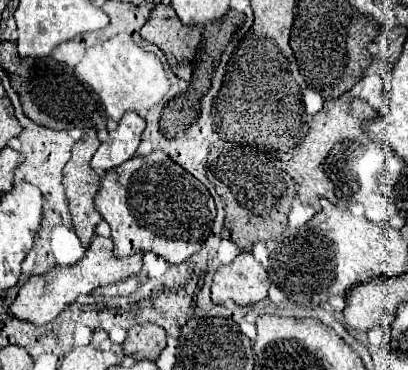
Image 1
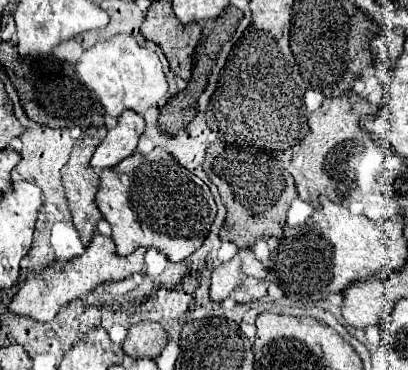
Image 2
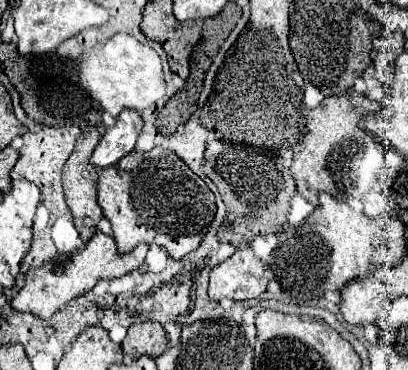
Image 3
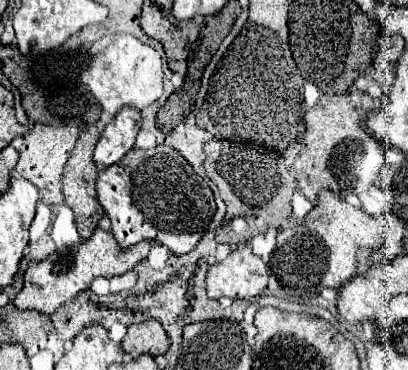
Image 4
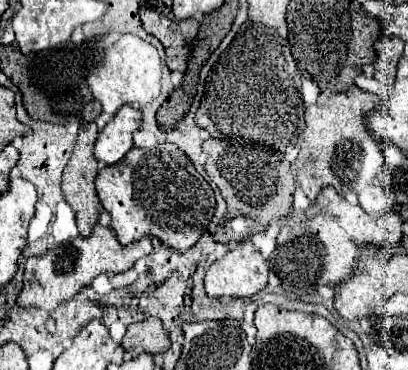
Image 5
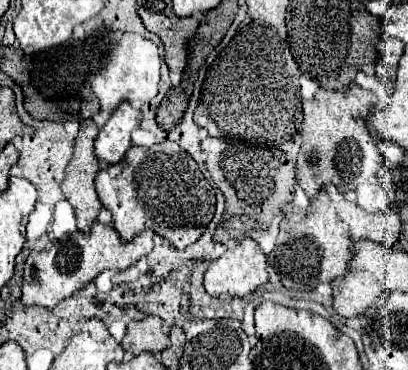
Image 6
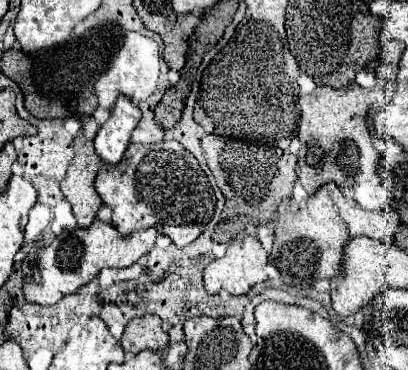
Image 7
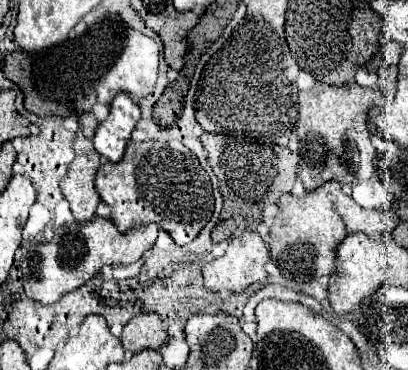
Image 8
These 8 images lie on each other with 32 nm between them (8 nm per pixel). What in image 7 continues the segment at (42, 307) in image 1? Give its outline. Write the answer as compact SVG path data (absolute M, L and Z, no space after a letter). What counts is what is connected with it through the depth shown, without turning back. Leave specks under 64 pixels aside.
M94 220L94 224L86 230L74 228L54 238L48 248L32 248L26 256L22 270L24 270L24 298L32 304L52 306L60 298L76 292L80 286L88 284L102 268L128 268L140 256L148 254L154 248L158 232L156 228L146 228L134 232L132 236L124 238L112 224Z

